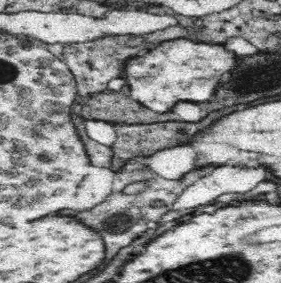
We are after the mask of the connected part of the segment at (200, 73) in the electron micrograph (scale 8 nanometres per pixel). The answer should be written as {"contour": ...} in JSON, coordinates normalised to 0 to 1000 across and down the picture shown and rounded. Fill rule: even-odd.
{"contour":[[[644,131],[587,145],[509,201],[459,208],[438,237],[434,276],[473,353],[523,371],[544,392],[601,392],[637,357],[744,357],[801,261],[829,244],[843,244],[843,201],[794,155],[744,159],[676,131]]]}

